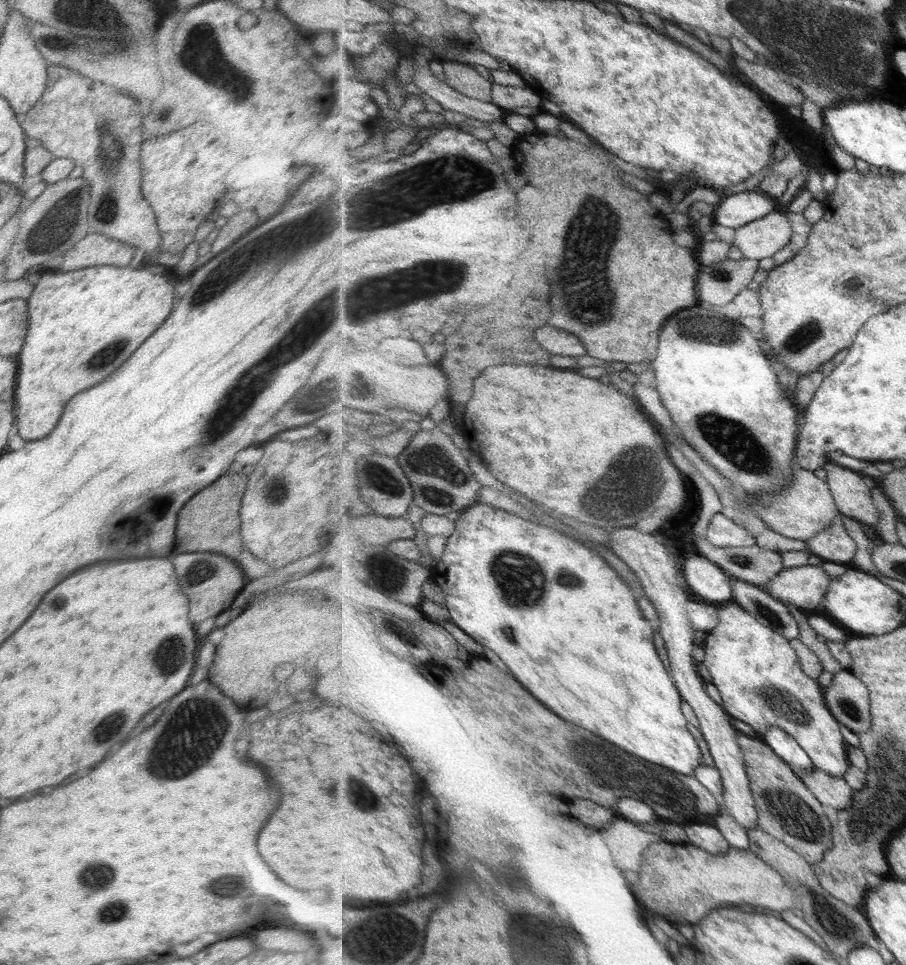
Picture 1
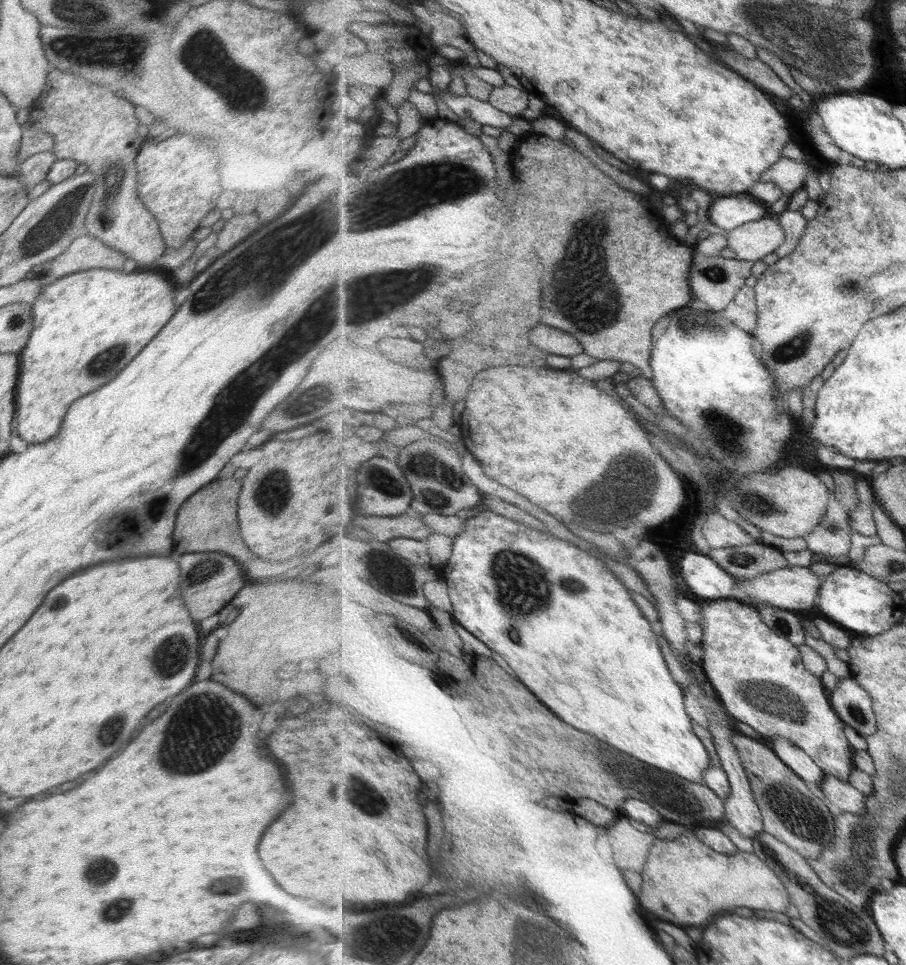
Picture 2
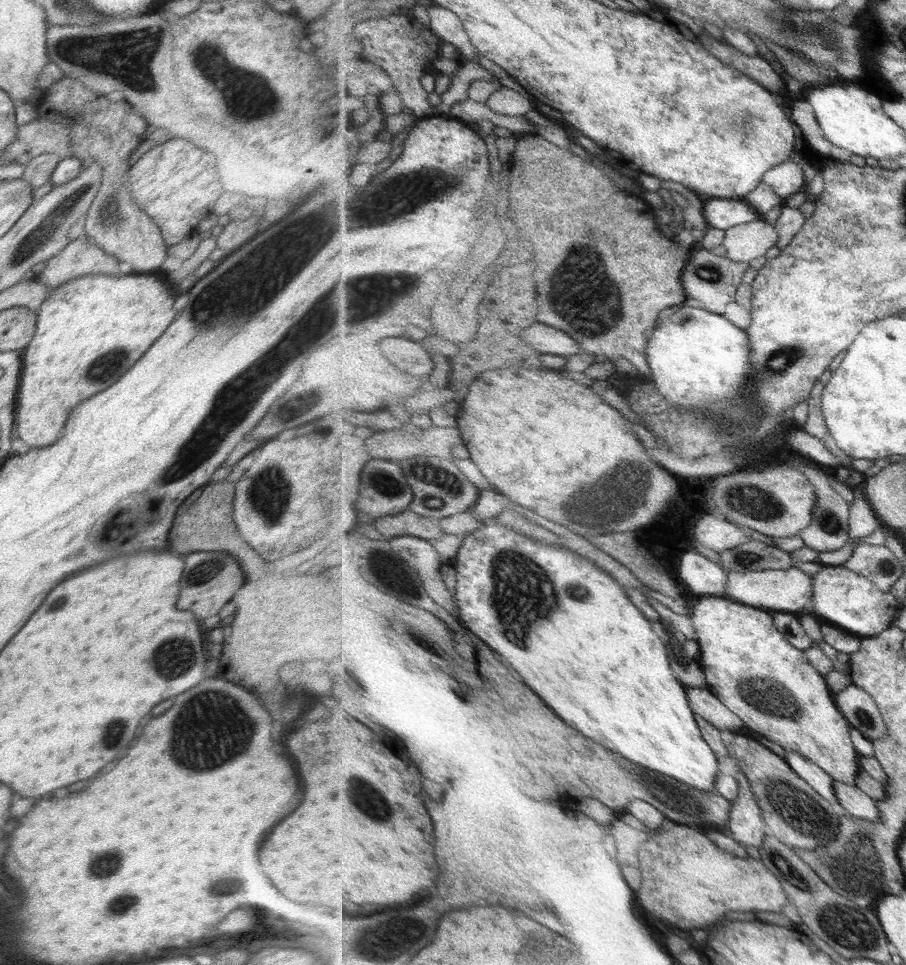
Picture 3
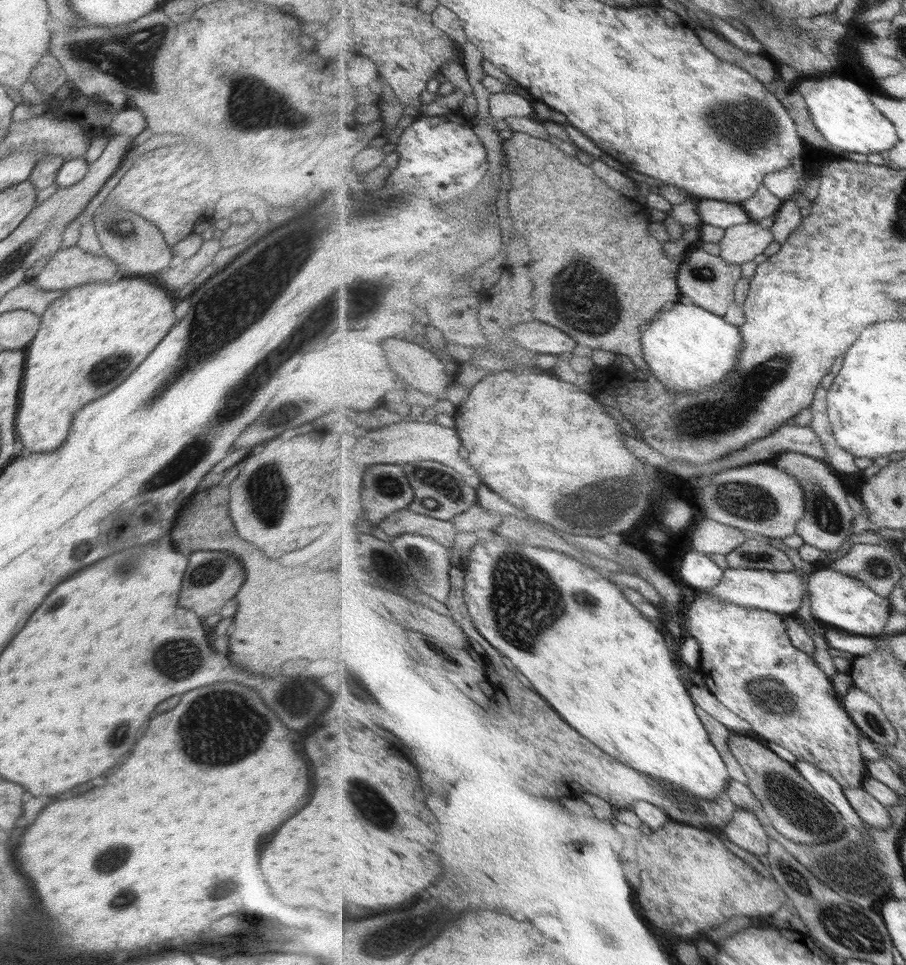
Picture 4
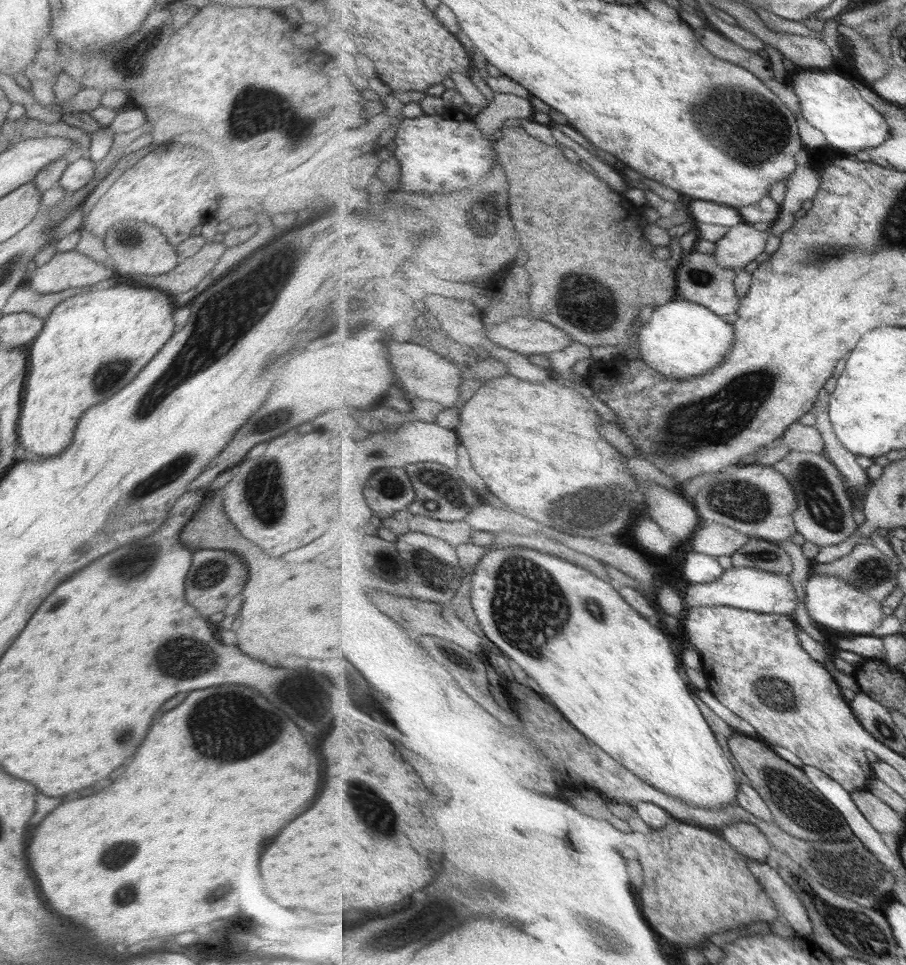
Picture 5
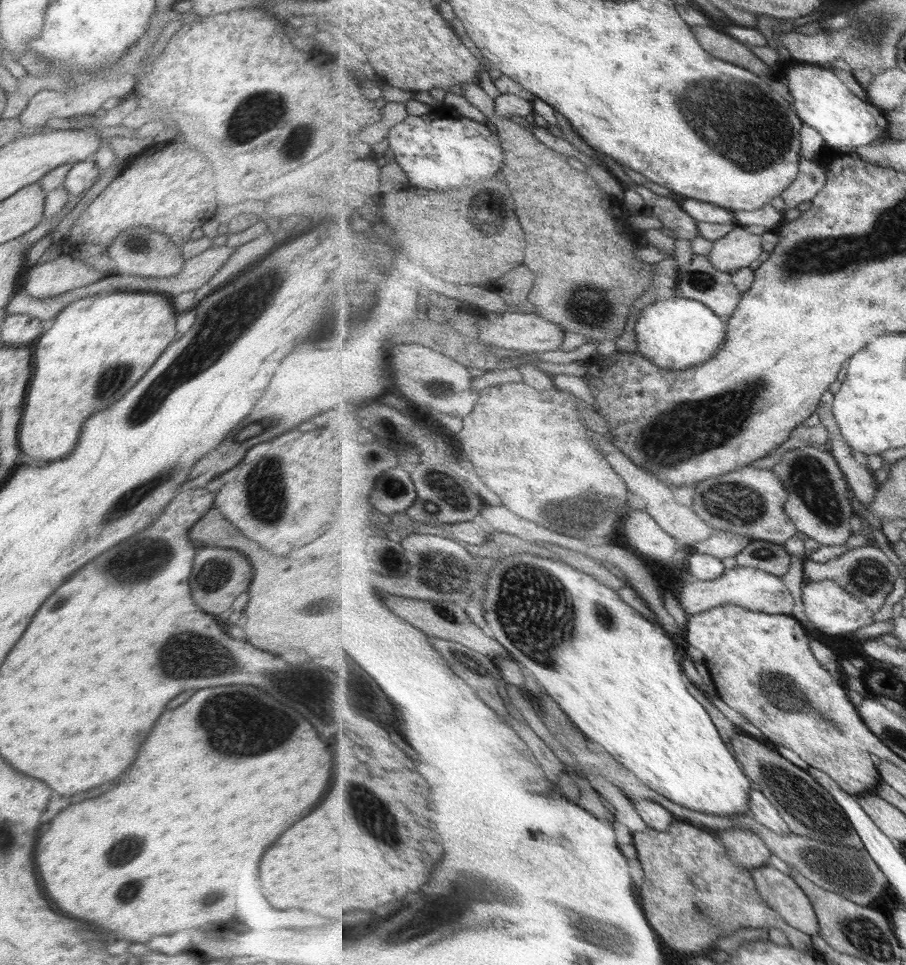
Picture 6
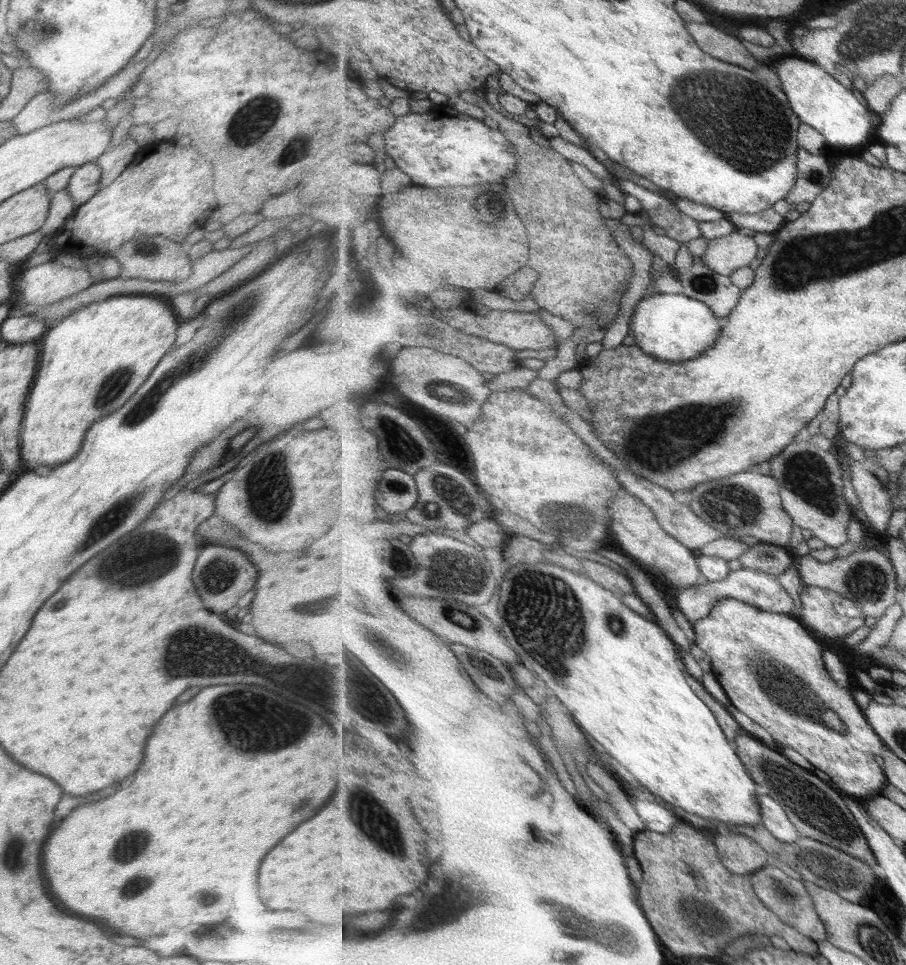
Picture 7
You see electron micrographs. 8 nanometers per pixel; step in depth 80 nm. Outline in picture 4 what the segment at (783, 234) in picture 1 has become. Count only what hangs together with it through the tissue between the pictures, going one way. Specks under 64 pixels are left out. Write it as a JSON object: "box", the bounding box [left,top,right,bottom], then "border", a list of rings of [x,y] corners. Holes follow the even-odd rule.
{"box":[720,221,775,264],"border":[[[755,221],[733,226],[726,230],[726,236],[720,242],[720,256],[731,264],[745,264],[763,254],[775,241],[772,230]]]}

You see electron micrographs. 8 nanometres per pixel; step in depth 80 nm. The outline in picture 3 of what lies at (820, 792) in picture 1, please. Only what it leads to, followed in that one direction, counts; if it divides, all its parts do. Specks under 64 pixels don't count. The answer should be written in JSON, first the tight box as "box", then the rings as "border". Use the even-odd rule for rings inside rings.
{"box":[833,781,884,821],"border":[[[833,781],[833,788],[837,800],[847,811],[848,817],[867,821],[883,820],[884,814],[881,813],[878,802],[856,784]]]}

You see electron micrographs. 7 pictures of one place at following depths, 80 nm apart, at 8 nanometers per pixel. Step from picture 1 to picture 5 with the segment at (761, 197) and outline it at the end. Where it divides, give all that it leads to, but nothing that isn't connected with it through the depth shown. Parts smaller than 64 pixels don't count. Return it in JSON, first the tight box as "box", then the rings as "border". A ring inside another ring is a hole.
{"box":[689,200,744,229],"border":[[[690,200],[689,212],[698,223],[718,225],[726,229],[741,225],[744,219],[740,210],[717,202]]]}

